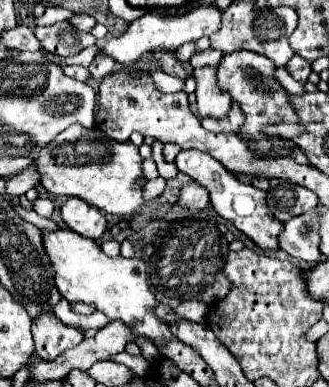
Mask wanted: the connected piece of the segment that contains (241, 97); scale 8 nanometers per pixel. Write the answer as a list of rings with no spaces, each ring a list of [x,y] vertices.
[[[236,51],[236,53],[224,55],[224,59],[218,65],[218,87],[220,87],[220,91],[230,93],[232,101],[240,107],[240,111],[246,117],[244,125],[238,129],[238,135],[250,143],[252,151],[258,157],[276,155],[276,153],[278,155],[290,155],[290,151],[292,151],[290,147],[280,147],[280,143],[286,139],[272,137],[264,129],[268,125],[274,125],[274,123],[298,123],[298,115],[294,113],[294,107],[288,101],[288,93],[278,83],[274,73],[276,73],[276,65],[268,57],[258,55],[254,51]]]

